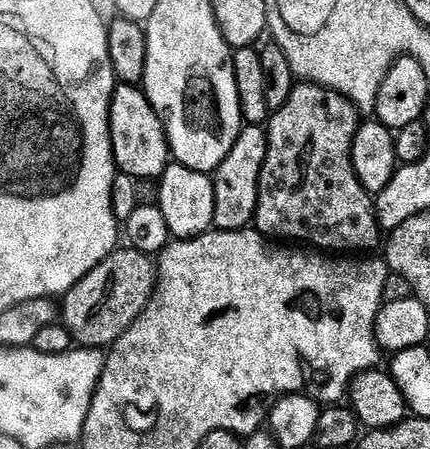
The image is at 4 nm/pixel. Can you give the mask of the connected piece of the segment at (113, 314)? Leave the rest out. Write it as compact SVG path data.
M121 246L108 253L100 264L96 264L77 283L81 288L81 306L109 306L107 323L110 346L116 344L117 339L133 325L133 321L138 320L145 312L145 306L153 297L158 279L158 269L150 257L136 252L134 248Z

